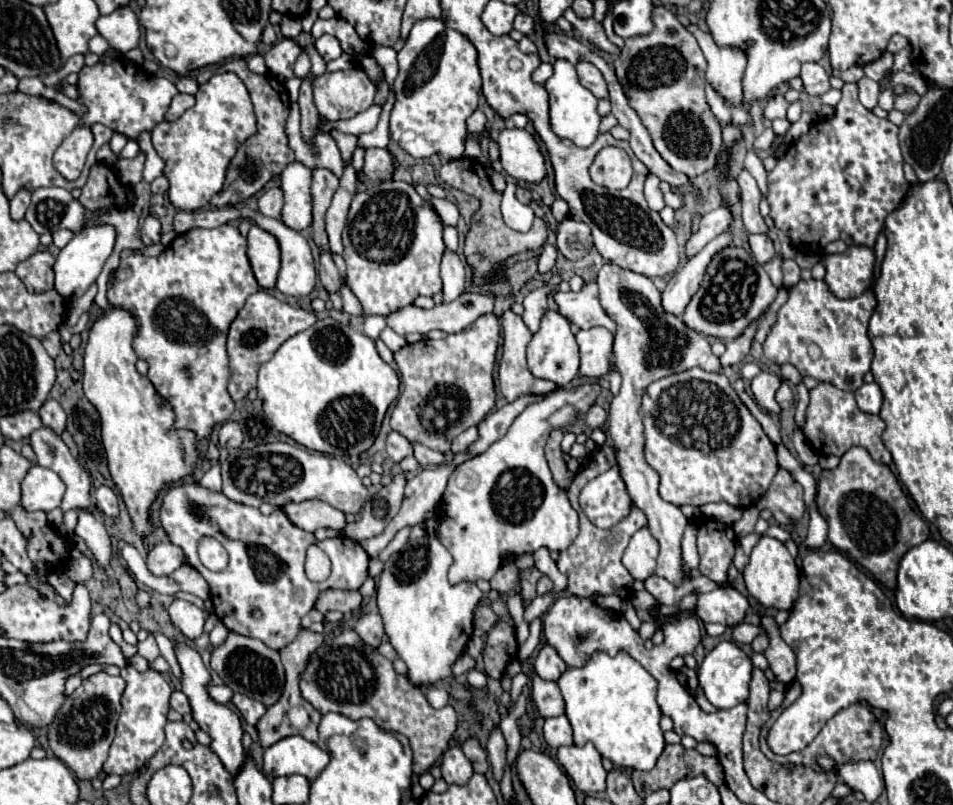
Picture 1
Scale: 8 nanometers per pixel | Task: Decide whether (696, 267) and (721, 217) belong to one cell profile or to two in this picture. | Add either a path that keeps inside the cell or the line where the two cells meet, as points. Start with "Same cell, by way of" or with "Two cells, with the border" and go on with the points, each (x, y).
Two cells, with the border (687, 259), (692, 259), (710, 240), (713, 240), (716, 236), (719, 236), (719, 233), (724, 232), (724, 230), (730, 227)

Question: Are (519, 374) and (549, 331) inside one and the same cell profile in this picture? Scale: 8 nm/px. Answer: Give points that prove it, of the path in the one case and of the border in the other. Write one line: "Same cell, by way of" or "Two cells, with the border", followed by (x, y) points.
Two cells, with the border (533, 333), (526, 350), (528, 370), (536, 378), (549, 380), (551, 383), (557, 384), (558, 388)

